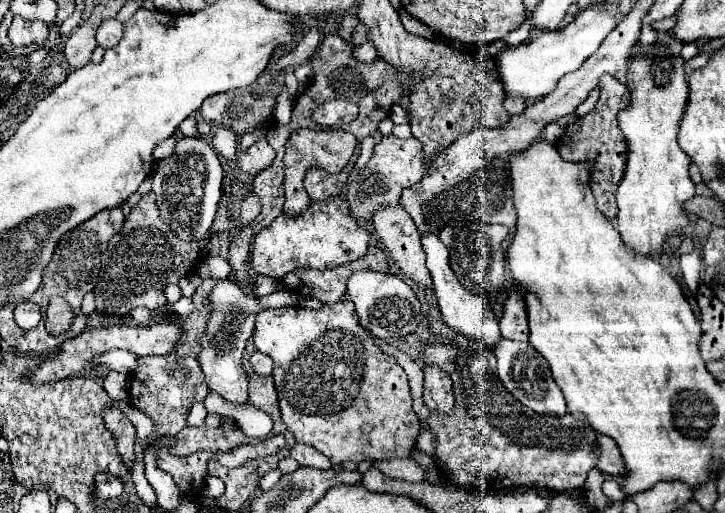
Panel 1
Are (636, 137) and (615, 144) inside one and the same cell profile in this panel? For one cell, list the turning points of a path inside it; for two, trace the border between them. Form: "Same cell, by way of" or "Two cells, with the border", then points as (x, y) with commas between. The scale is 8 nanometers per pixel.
Two cells, with the border (619, 184), (625, 174), (628, 145), (626, 144), (625, 136), (619, 129), (618, 114), (625, 110), (626, 106), (630, 105), (630, 99)

